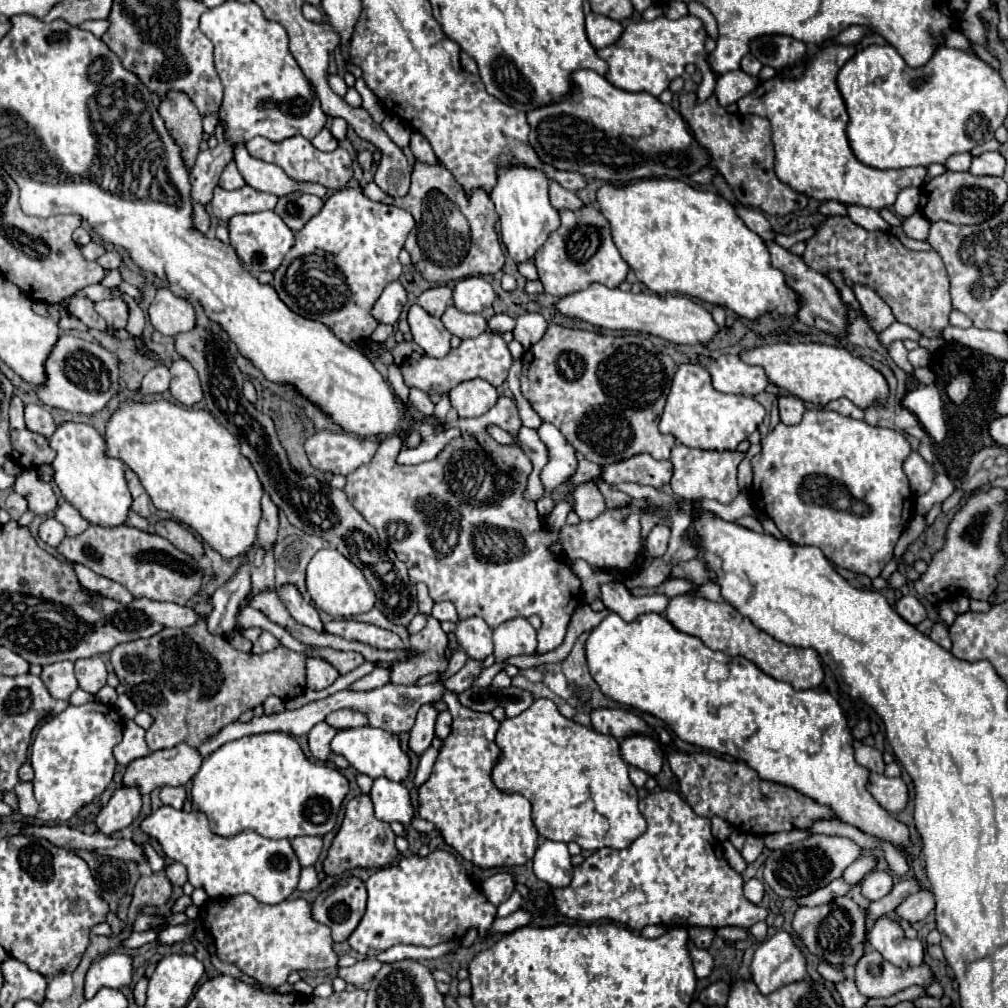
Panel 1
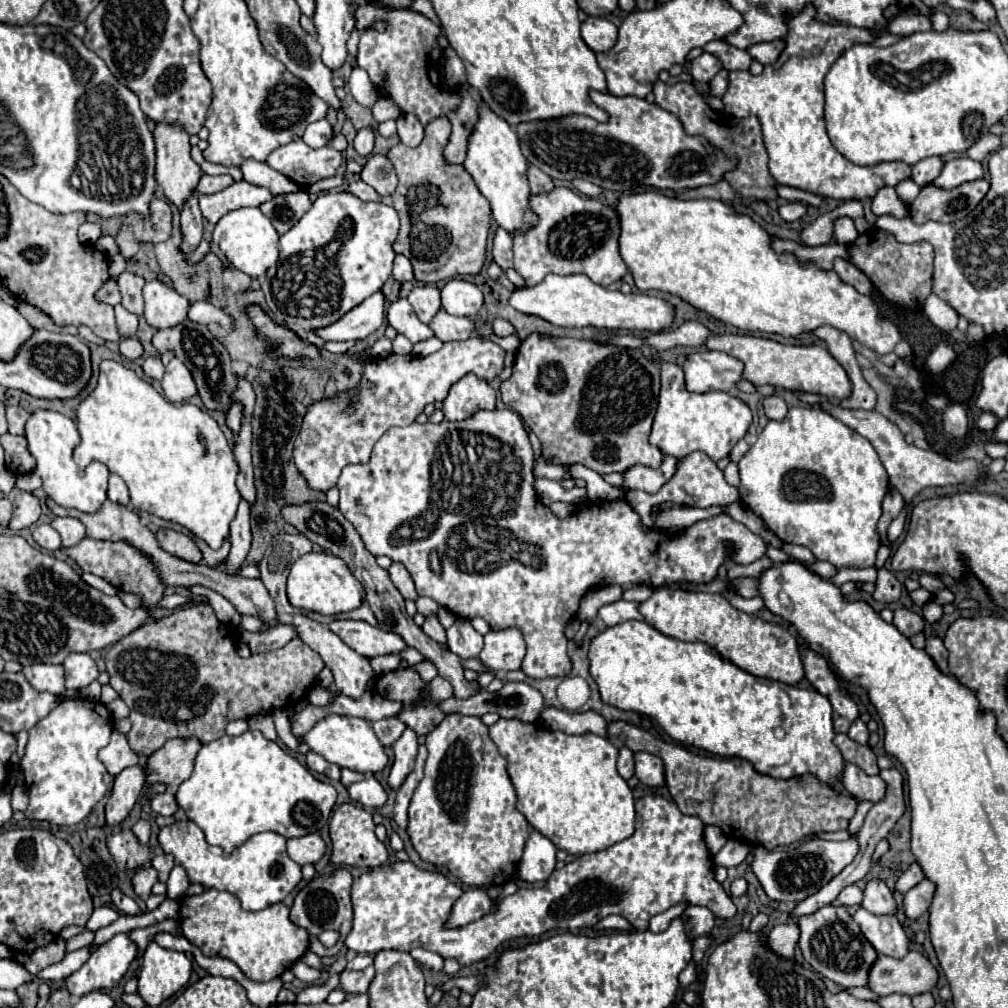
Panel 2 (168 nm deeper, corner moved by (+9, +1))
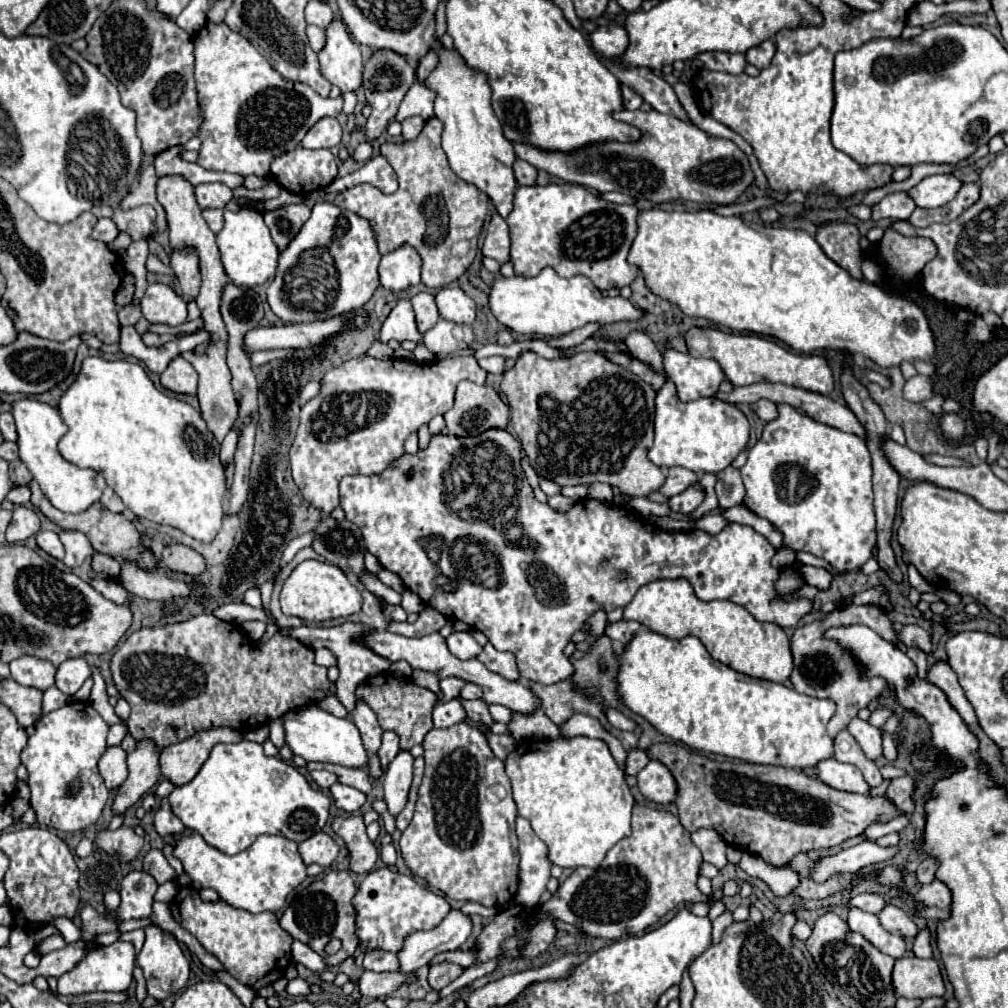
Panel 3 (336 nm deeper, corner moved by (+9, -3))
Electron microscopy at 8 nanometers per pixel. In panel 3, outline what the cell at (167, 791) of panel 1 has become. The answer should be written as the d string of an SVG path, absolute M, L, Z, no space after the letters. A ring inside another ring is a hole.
M163 805L157 813L155 813L155 829L157 833L163 835L181 835L183 833L183 823L171 813L169 805Z

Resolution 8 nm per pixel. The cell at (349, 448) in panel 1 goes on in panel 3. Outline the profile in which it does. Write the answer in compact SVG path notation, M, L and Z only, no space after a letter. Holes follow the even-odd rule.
M357 355L343 365L329 369L321 377L319 393L301 409L301 423L289 451L293 479L307 503L329 515L339 507L339 481L345 475L379 475L405 453L405 439L435 415L443 415L453 407L453 395L459 381L469 379L477 385L485 383L487 373L477 365L475 357L451 357L435 363L415 365L413 371L397 371L393 359L373 359Z

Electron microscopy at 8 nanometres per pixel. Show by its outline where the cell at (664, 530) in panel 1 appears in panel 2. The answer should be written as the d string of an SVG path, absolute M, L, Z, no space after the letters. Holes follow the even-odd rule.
M693 451L693 453L685 455L683 459L679 459L675 475L655 495L645 493L645 491L627 491L625 499L639 513L643 529L649 531L649 529L654 527L654 523L651 520L651 509L655 505L671 501L671 503L677 503L677 505L683 505L683 507L703 507L705 509L705 507L729 505L729 503L737 501L739 499L739 491L725 481L723 471L717 467L717 463L709 455L705 455L703 451Z

